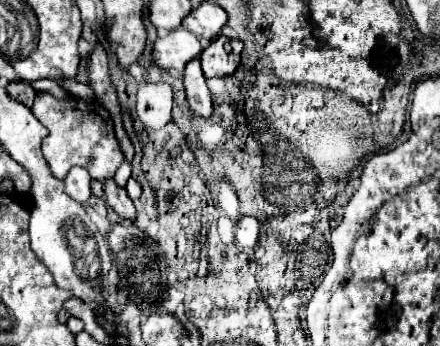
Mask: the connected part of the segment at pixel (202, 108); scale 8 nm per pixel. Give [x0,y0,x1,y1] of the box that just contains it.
[184,58,214,118]

